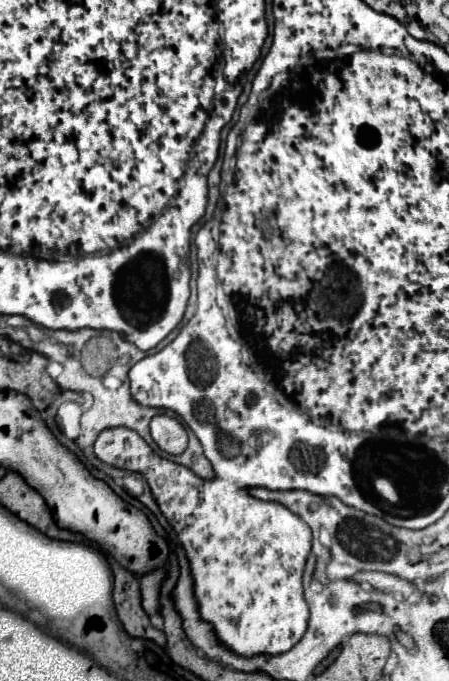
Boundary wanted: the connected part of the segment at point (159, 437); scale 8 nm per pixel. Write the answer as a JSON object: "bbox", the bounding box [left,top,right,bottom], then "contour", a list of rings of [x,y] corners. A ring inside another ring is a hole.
{"bbox":[151,416,187,454],"contour":[[[155,416],[151,420],[151,436],[167,454],[181,454],[187,448],[187,432],[171,416]]]}

